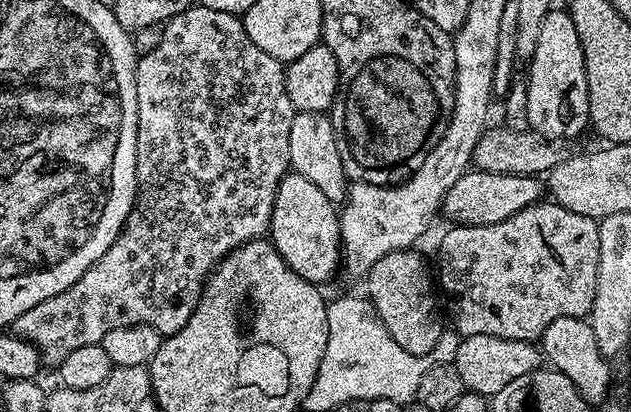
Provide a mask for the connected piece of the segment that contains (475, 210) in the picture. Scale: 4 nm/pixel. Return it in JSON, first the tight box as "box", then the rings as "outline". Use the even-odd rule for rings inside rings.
{"box":[443,168,543,226],"outline":[[[476,168],[470,169],[447,192],[443,203],[443,214],[453,224],[462,226],[482,226],[483,224],[499,224],[515,212],[532,206],[543,194],[543,182],[540,177],[527,174],[496,174]]]}

